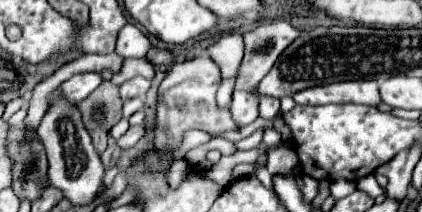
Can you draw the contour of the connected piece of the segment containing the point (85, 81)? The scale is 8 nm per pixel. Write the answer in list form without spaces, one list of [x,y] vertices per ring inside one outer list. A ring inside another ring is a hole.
[[[80,73],[64,81],[58,91],[66,101],[72,101],[72,105],[84,101],[98,85],[102,83],[102,77],[98,73]]]

